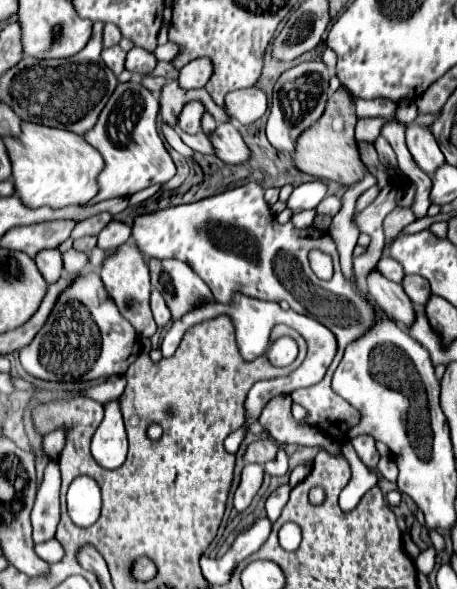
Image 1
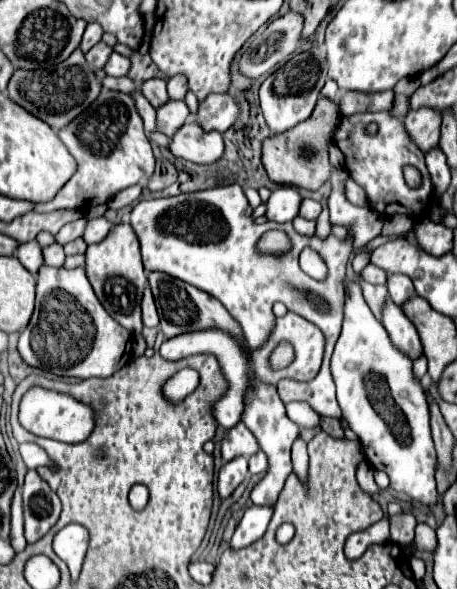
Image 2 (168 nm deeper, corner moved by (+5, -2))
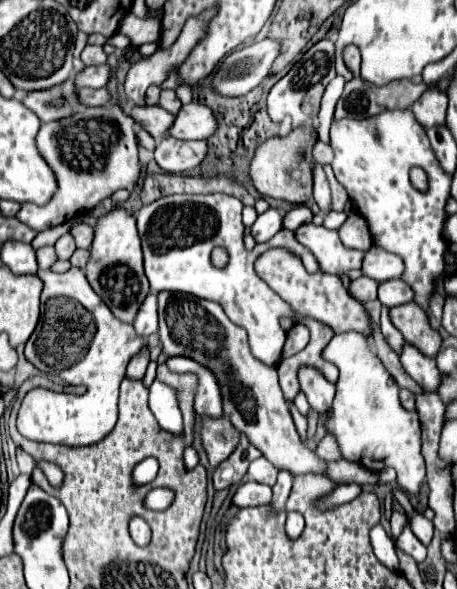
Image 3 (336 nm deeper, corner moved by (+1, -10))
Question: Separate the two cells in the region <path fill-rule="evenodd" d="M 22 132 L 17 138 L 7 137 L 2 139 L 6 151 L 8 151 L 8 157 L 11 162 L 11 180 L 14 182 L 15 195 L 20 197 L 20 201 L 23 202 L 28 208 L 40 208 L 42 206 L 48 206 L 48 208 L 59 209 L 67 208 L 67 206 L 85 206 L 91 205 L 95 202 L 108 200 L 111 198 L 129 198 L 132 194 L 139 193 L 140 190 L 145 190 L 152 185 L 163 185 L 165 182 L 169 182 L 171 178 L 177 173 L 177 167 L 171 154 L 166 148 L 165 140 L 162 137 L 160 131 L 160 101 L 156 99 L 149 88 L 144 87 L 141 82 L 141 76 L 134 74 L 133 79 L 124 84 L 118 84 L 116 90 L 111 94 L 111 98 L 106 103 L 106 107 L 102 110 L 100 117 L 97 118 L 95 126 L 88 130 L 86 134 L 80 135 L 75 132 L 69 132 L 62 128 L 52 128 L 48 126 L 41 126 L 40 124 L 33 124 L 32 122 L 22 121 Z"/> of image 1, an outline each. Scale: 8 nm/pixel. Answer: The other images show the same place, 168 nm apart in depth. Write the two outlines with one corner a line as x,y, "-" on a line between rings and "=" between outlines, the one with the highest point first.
137,74
129,82
116,86
95,126
83,136
105,161
97,178
100,190
89,205
111,198
129,198
152,185
169,182
177,173
160,131
160,101
144,87
=
22,121
22,132
17,138
7,137
2,139
8,157
11,162
11,180
14,182
15,195
20,197
28,208
48,208
59,209
67,206
85,206
89,205
94,197
98,195
99,183
97,181
101,170
104,169
105,161
100,152
89,145
83,135
69,132
62,128
52,128
33,124
32,122

